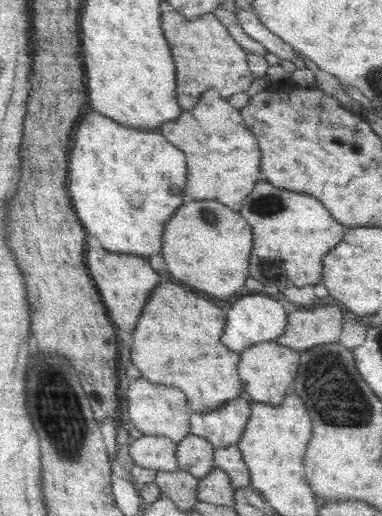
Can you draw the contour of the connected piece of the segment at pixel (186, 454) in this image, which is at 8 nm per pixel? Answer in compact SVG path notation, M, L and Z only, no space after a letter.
M191 432L179 445L180 466L200 480L211 475L218 466L216 464L217 447L208 438Z

